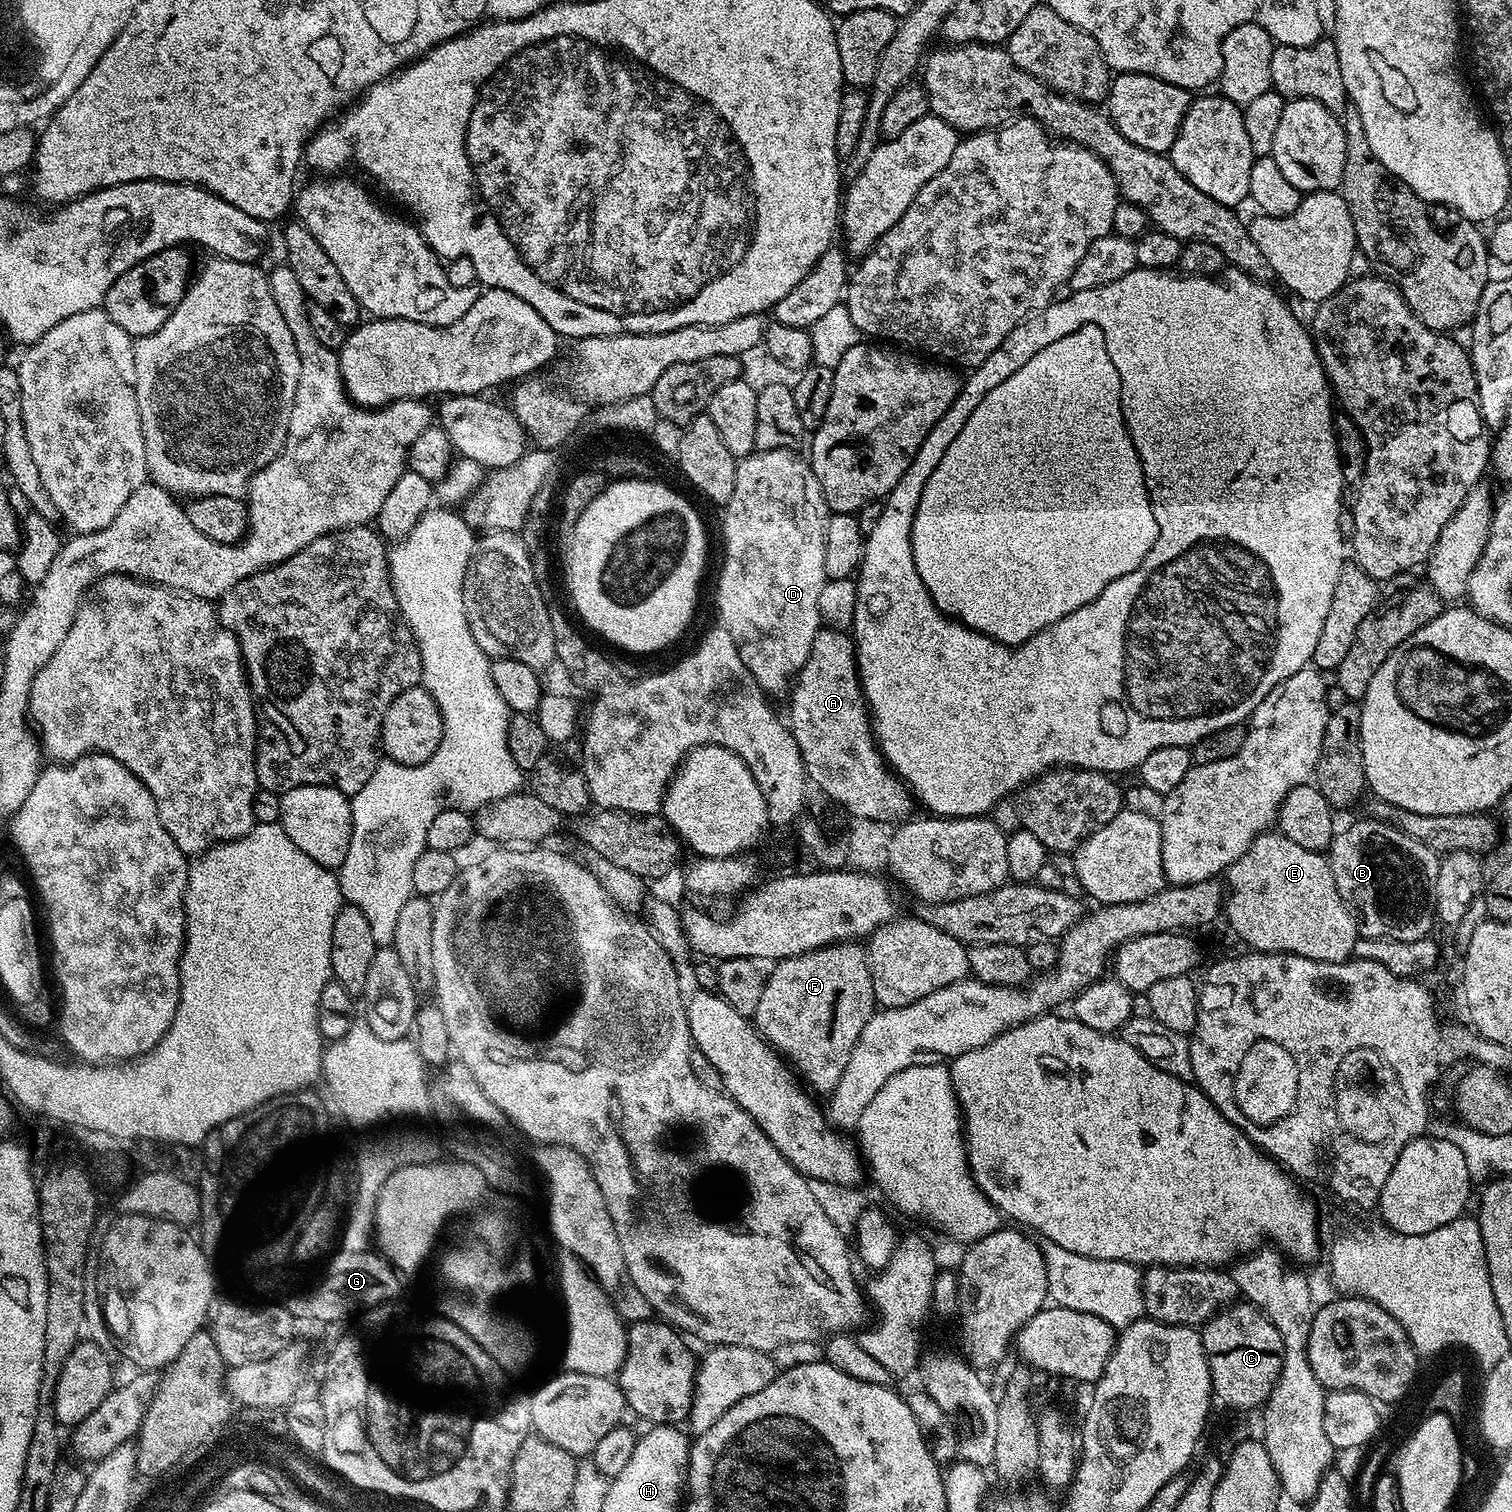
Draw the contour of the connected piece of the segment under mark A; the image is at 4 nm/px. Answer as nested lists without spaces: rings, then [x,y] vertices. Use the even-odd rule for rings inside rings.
[[[822,626],[818,634],[814,634],[810,654],[800,667],[800,671],[796,673],[794,683],[791,685],[791,696],[792,705],[788,708],[786,720],[792,729],[794,742],[798,742],[804,772],[808,775],[809,781],[815,787],[817,784],[838,807],[845,808],[852,818],[903,821],[911,813],[908,811],[914,808],[914,800],[907,787],[890,775],[884,757],[876,747],[868,705],[864,702],[864,691],[860,688],[860,677],[856,671],[855,645],[847,631]]]

